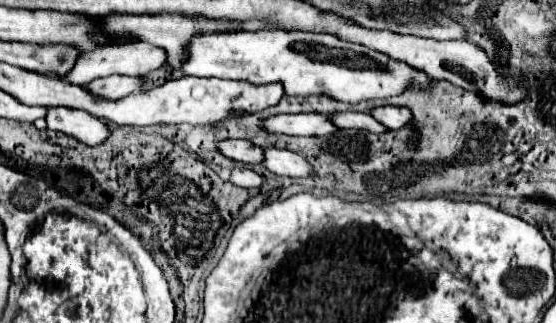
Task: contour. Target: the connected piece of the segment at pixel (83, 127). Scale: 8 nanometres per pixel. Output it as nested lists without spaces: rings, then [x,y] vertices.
[[[49,108],[47,124],[49,130],[73,136],[75,140],[87,146],[99,146],[111,134],[111,128],[105,120],[91,116],[85,110],[73,110],[73,108]]]

